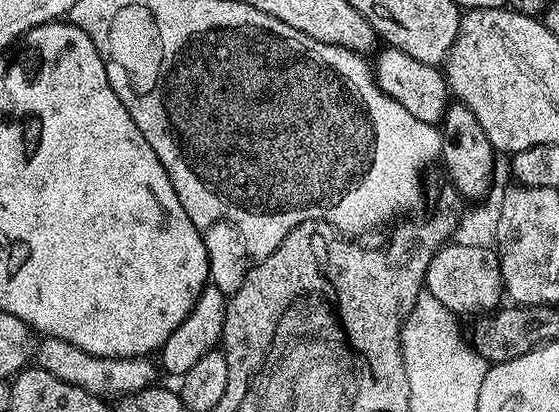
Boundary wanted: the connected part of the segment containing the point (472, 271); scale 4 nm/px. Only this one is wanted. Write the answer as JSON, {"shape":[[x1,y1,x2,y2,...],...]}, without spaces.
{"shape":[[452,242,442,245,426,270,425,290,437,298,444,308,456,316,463,314,482,315,494,311,503,298,501,264,492,248,463,246]]}

